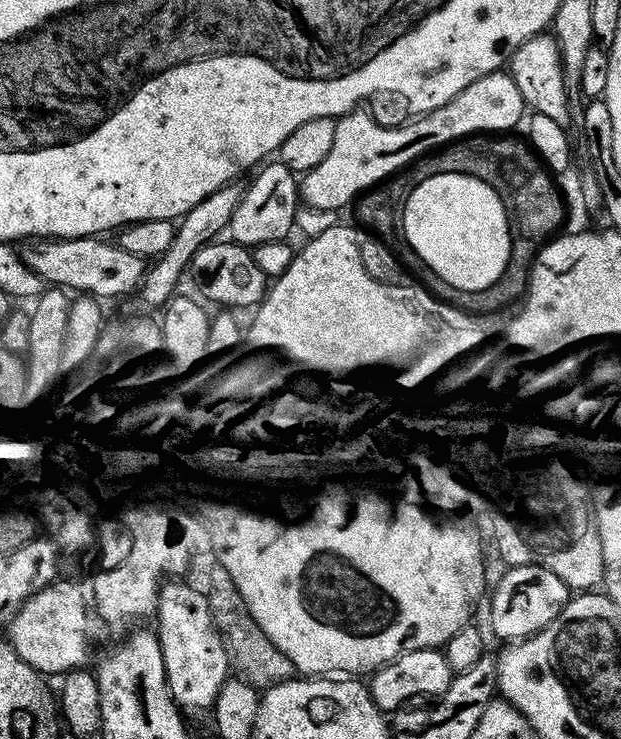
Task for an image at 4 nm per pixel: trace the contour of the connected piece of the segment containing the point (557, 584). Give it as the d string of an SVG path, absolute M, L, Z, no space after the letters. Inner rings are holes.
M537 564L512 566L505 570L490 600L490 626L503 642L519 642L535 636L562 614L570 599L570 589L552 570Z

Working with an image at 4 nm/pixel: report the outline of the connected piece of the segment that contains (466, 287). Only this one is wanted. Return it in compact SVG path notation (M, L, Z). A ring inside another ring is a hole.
M447 172L426 178L408 195L402 209L402 235L427 266L433 277L445 280L449 289L457 292L477 292L494 286L506 270L510 258L512 235L508 229L506 210L500 195L477 176L467 176L461 172Z

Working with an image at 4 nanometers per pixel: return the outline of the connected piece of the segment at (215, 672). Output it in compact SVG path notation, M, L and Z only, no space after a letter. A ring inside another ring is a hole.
M184 582L168 583L161 587L154 617L155 623L160 623L158 635L168 689L176 707L185 713L207 713L216 703L216 696L225 680L229 679L228 655L216 623L212 620L212 608L207 595L201 589L199 592L188 584L180 584Z

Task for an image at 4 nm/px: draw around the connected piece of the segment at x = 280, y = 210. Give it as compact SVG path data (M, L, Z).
M279 162L267 164L265 163L255 173L257 176L249 184L246 184L244 197L238 202L226 229L227 235L233 241L244 245L249 250L266 242L287 241L288 235L294 232L296 223L296 209L298 207L298 201L296 201L297 173L290 171L286 165Z

